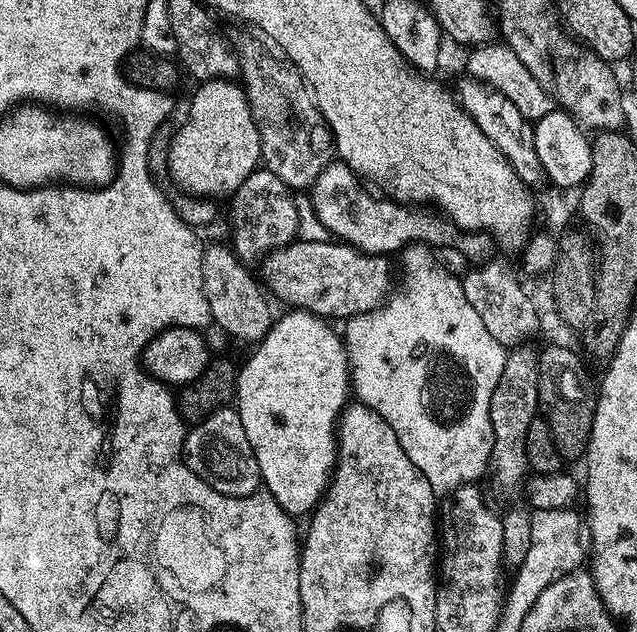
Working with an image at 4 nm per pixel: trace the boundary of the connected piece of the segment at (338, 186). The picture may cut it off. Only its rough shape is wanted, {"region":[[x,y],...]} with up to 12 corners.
{"region":[[335,159],[309,189],[338,240],[373,256],[412,243],[494,244],[439,213],[363,191]]}

